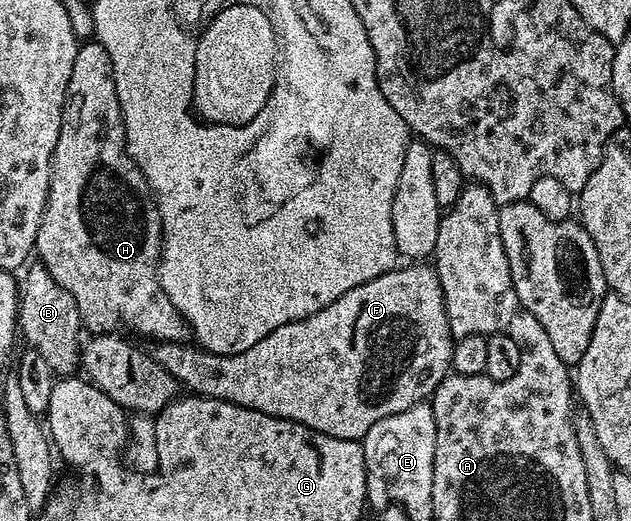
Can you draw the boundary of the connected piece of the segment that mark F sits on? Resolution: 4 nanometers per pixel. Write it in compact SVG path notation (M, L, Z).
M429 263L406 265L409 265L406 269L398 267L359 287L351 287L351 291L339 295L335 303L315 315L275 327L271 335L263 335L247 351L208 353L193 343L158 341L151 349L153 358L190 394L230 401L239 407L303 423L335 439L360 441L379 419L387 419L387 415L407 411L407 407L432 398L442 379L451 373L455 338L447 323L437 270Z

